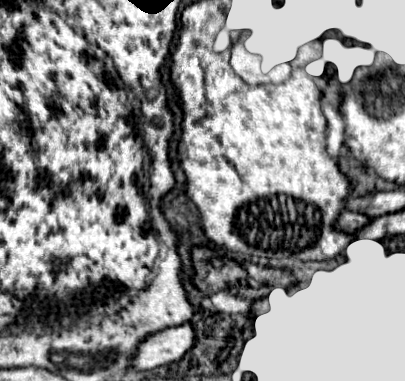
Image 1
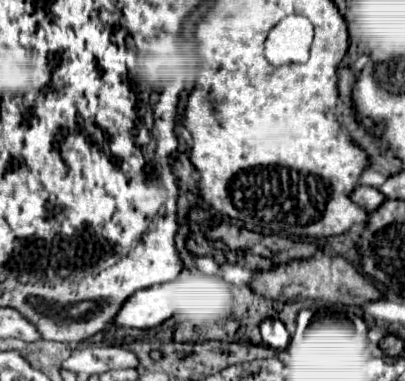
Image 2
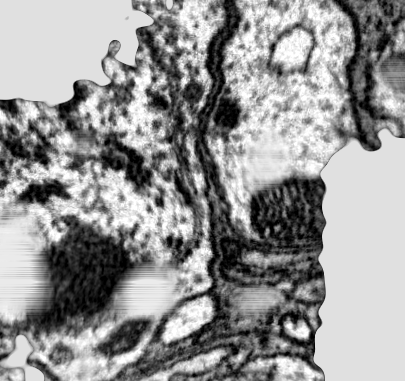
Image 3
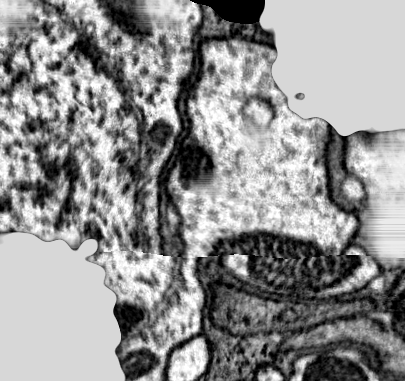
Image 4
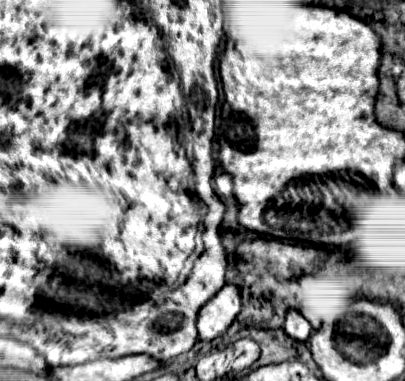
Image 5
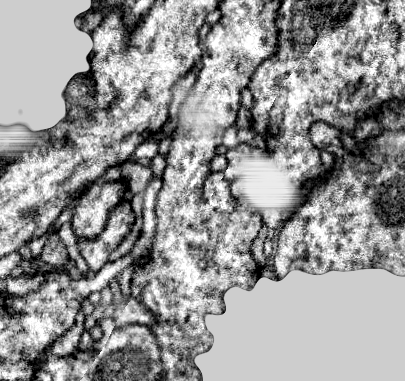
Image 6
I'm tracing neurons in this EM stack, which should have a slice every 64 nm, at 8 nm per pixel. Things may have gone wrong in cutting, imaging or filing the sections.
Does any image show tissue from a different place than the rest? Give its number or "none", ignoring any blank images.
6

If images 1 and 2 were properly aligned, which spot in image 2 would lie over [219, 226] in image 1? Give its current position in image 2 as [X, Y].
[209, 186]

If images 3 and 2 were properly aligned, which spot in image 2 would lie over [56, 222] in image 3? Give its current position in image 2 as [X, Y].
[35, 208]

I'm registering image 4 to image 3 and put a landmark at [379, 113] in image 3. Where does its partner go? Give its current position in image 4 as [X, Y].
[341, 174]

